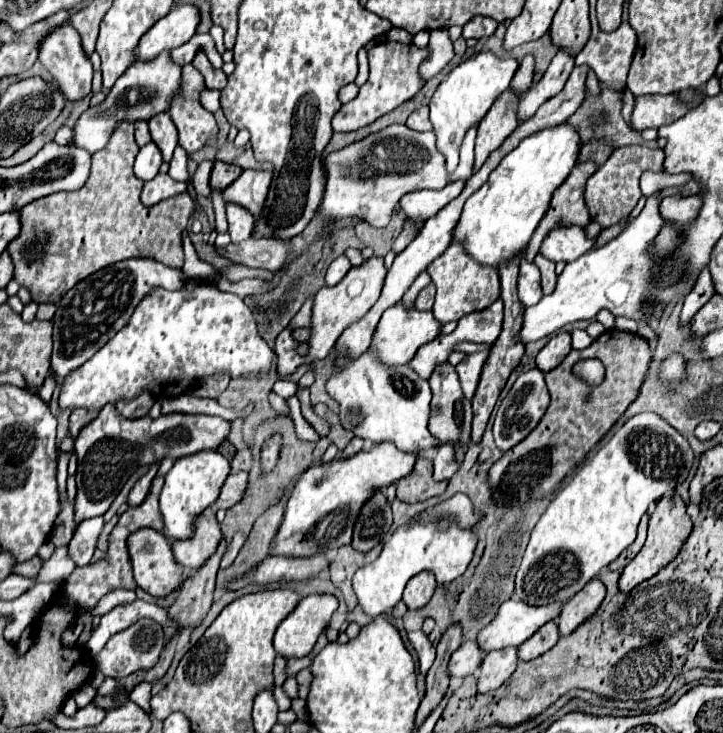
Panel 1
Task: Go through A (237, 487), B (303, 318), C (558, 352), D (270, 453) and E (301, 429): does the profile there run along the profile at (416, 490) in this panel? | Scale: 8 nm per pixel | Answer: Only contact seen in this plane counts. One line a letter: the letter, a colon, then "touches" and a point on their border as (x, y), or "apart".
A: apart
B: apart
C: apart
D: apart
E: apart

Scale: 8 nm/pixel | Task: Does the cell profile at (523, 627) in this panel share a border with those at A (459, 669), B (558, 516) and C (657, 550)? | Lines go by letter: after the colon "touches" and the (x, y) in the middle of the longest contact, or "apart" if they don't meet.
A: touches (480, 647)
B: touches (536, 605)
C: apart

